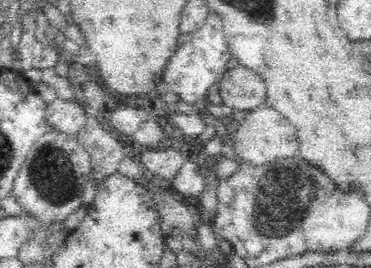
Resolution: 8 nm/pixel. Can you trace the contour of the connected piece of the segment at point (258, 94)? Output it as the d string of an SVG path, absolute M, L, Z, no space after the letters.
M249 67L229 68L218 84L222 103L231 109L248 111L266 104L265 80Z

